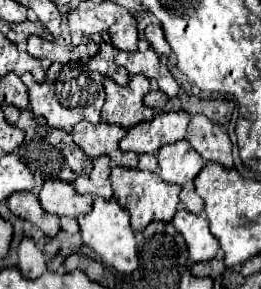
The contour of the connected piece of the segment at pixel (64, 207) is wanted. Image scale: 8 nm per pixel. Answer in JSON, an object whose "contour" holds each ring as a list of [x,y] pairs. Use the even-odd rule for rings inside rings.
{"contour":[[[45,180],[39,202],[45,212],[57,216],[71,216],[77,218],[79,214],[91,212],[93,198],[89,194],[77,194],[73,184],[63,180]]]}

